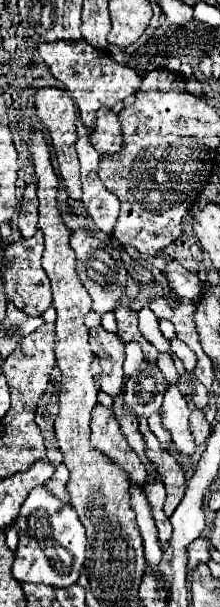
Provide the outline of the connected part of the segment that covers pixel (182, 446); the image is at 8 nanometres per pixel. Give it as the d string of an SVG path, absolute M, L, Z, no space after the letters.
M171 385L165 393L163 405L161 405L161 423L163 427L171 433L175 449L183 455L193 455L195 453L195 443L189 431L189 407L183 399L183 395L179 393L177 385Z

